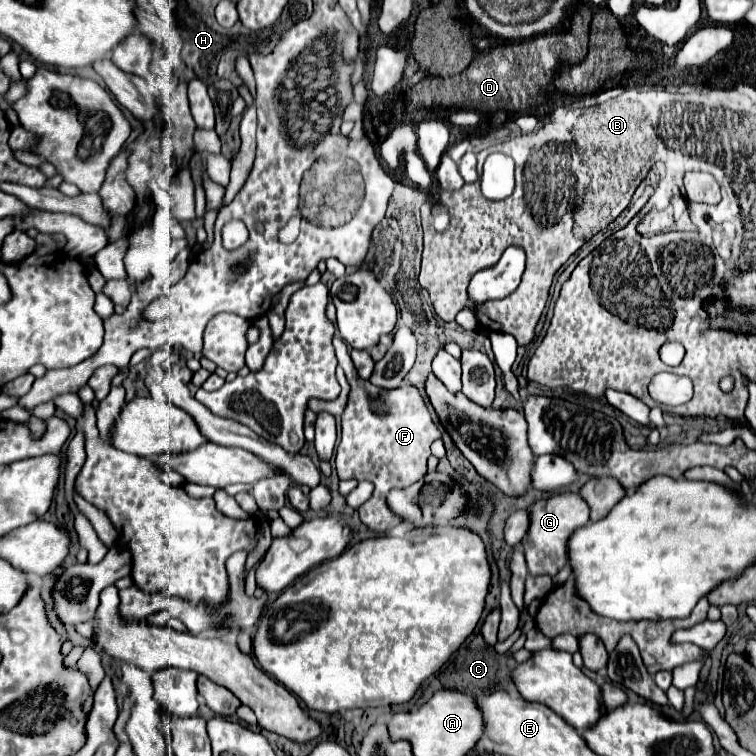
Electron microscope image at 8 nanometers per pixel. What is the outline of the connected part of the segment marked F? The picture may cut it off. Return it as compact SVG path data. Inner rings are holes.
M341 337L333 339L339 367L351 385L349 403L341 415L341 443L335 455L335 469L339 477L351 477L357 481L371 481L375 491L371 499L357 509L359 519L375 533L387 533L403 519L395 515L387 505L387 493L391 489L407 489L427 473L427 459L431 455L431 443L441 439L441 431L433 423L425 397L413 385L399 389L381 389L357 375L357 369L349 357L349 349Z

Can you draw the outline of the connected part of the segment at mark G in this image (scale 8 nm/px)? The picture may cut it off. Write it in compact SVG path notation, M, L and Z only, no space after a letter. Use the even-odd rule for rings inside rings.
M555 493L549 499L539 499L529 507L527 511L515 511L507 517L505 529L503 529L503 539L507 545L517 545L523 539L523 549L525 549L525 559L531 575L555 575L559 569L567 565L567 555L565 555L565 543L569 535L589 523L589 507L577 493Z

